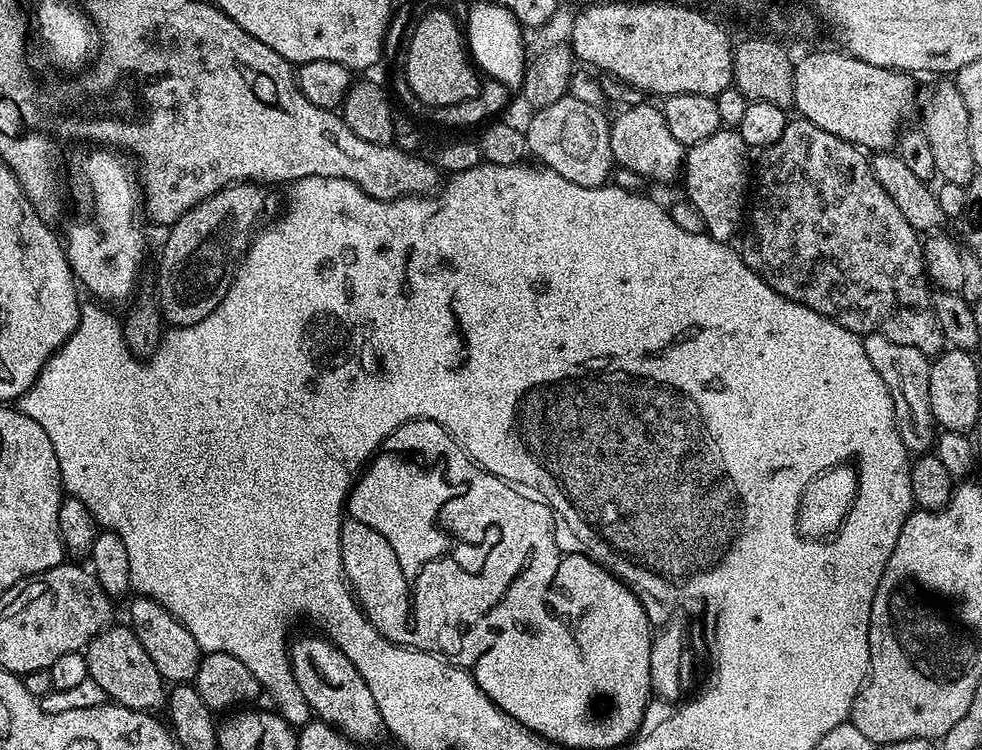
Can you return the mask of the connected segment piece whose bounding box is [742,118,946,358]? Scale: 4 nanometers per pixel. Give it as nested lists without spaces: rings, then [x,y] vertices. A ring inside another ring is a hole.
[[[803,118],[789,119],[786,130],[782,130],[782,138],[778,138],[778,142],[763,149],[759,156],[760,165],[757,168],[755,165],[754,168],[754,191],[750,196],[750,215],[746,220],[746,231],[743,233],[745,236],[742,255],[746,266],[750,266],[750,270],[754,270],[754,274],[762,277],[779,296],[790,298],[826,318],[830,318],[835,324],[846,330],[857,334],[869,332],[882,334],[882,338],[890,338],[890,342],[902,342],[902,346],[914,346],[914,350],[922,350],[922,354],[926,354],[929,358],[935,358],[945,351],[944,335],[932,309],[930,281],[924,270],[924,246],[921,233],[912,228],[910,222],[906,222],[902,210],[898,210],[898,206],[894,206],[894,198],[890,198],[890,194],[886,194],[886,190],[882,188],[878,178],[874,178],[869,157],[856,145],[814,126],[809,120]]]

